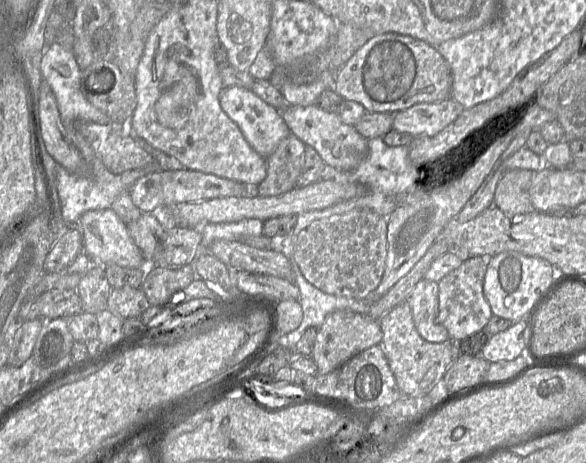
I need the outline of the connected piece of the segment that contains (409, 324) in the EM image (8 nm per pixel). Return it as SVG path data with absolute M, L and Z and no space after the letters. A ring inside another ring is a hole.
M407 301L393 308L379 320L382 331L381 346L403 397L428 394L444 377L448 368L461 355L455 342L431 343L417 332L411 307Z

